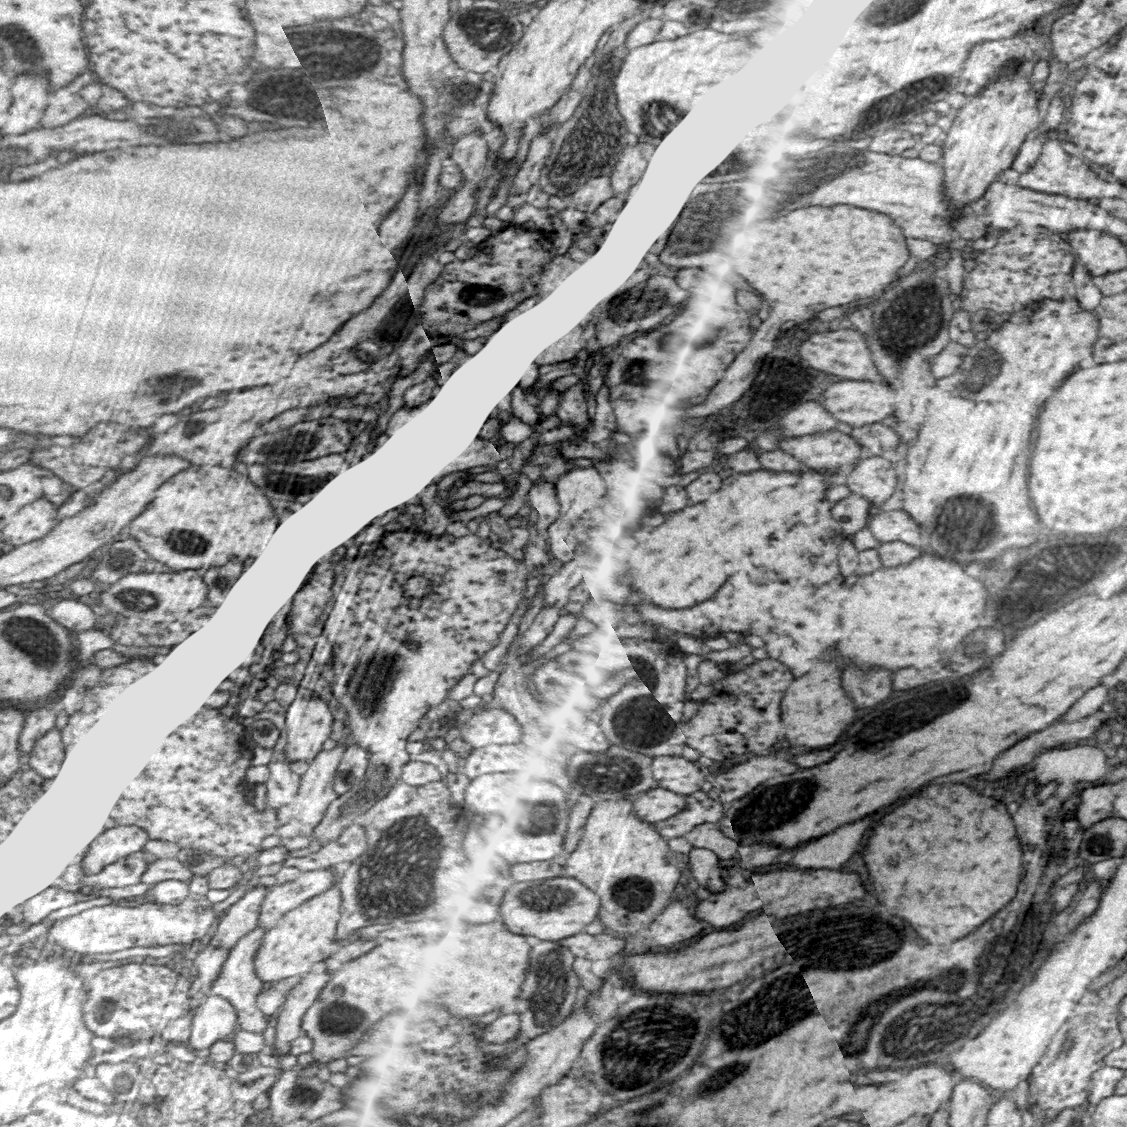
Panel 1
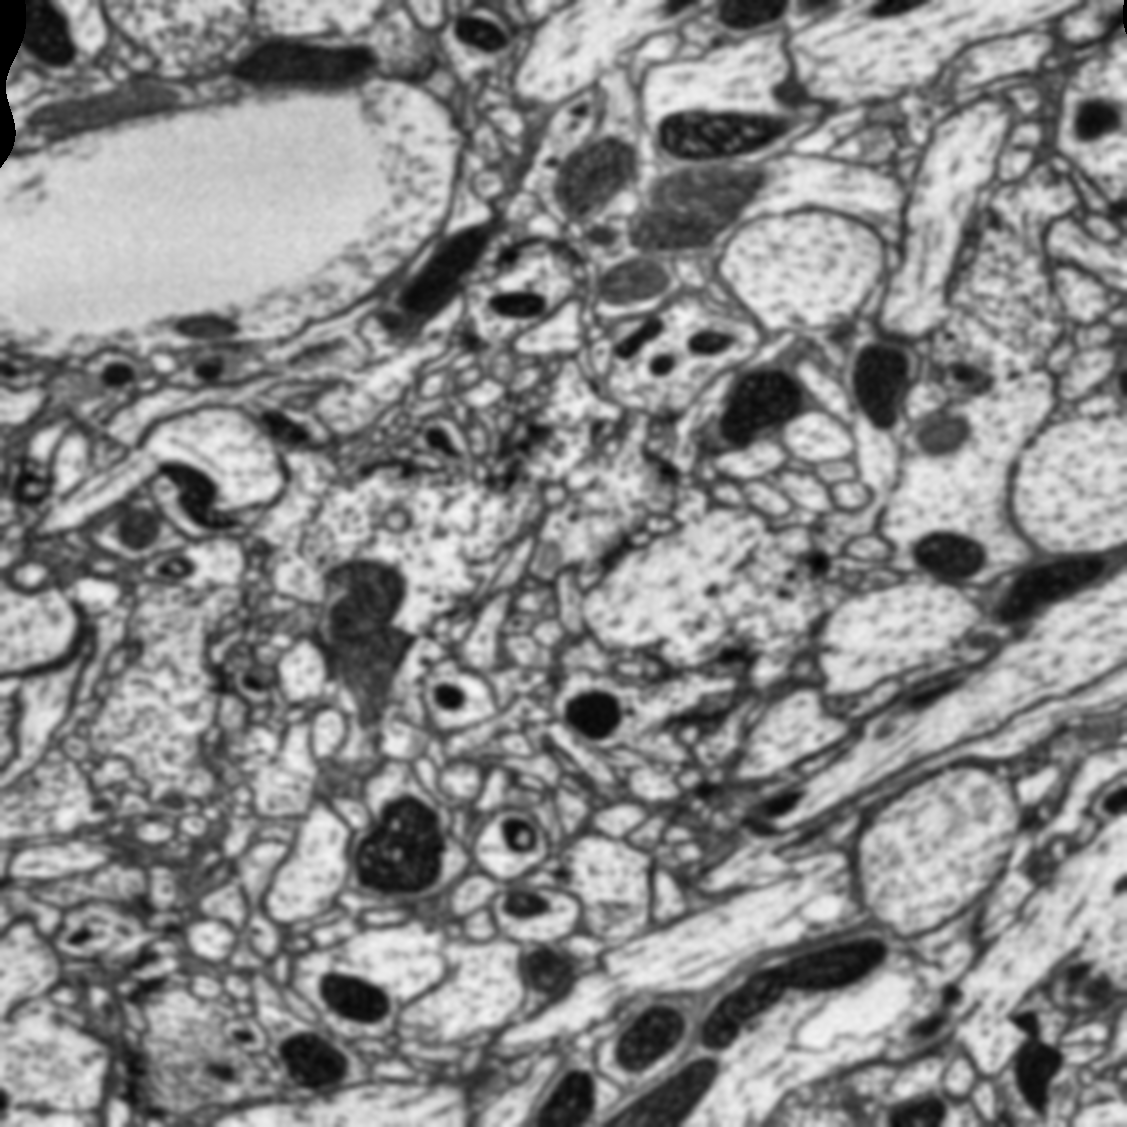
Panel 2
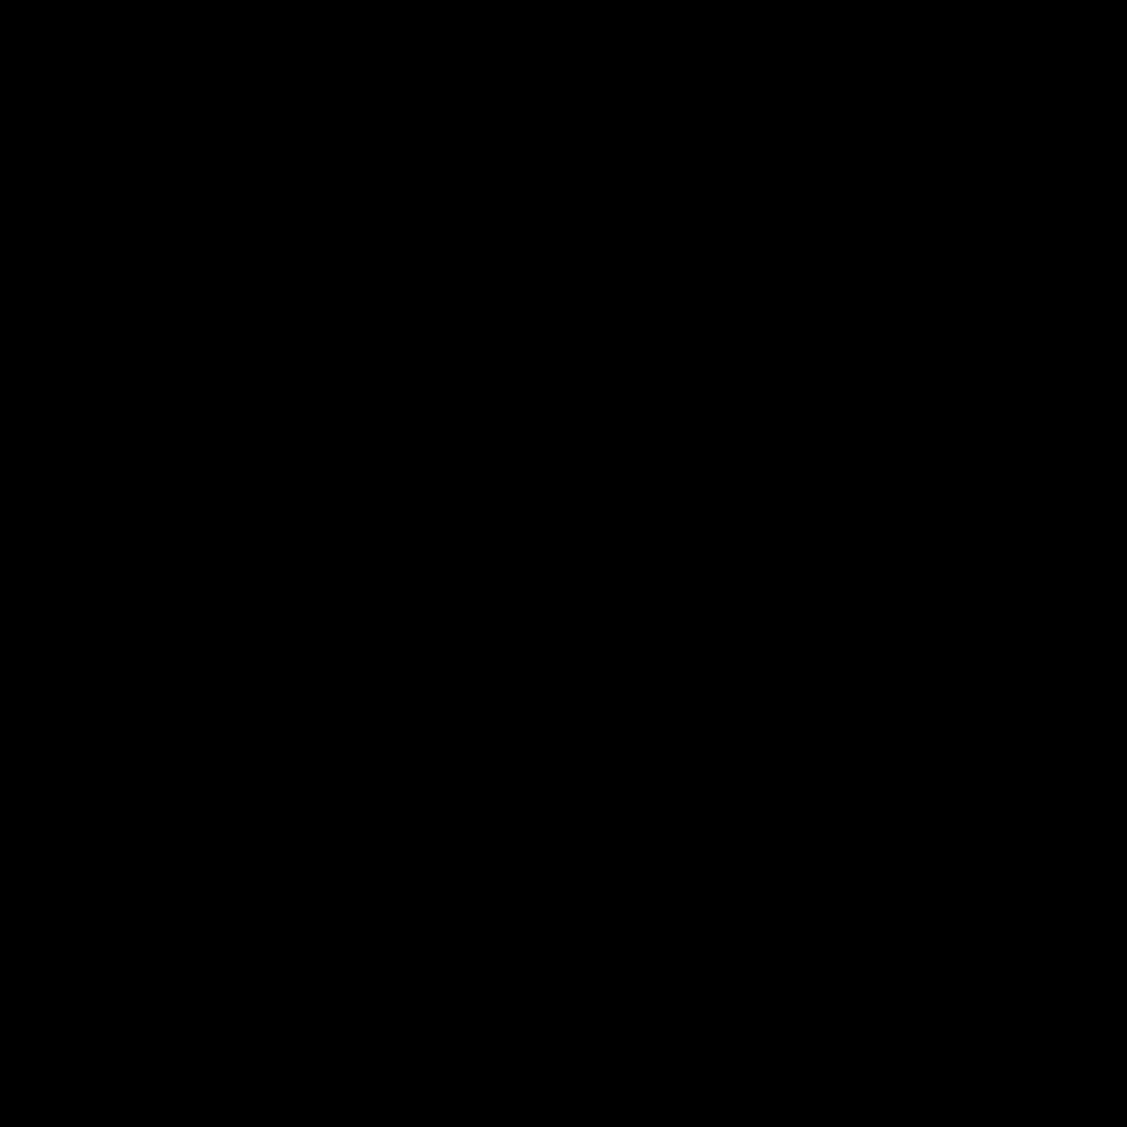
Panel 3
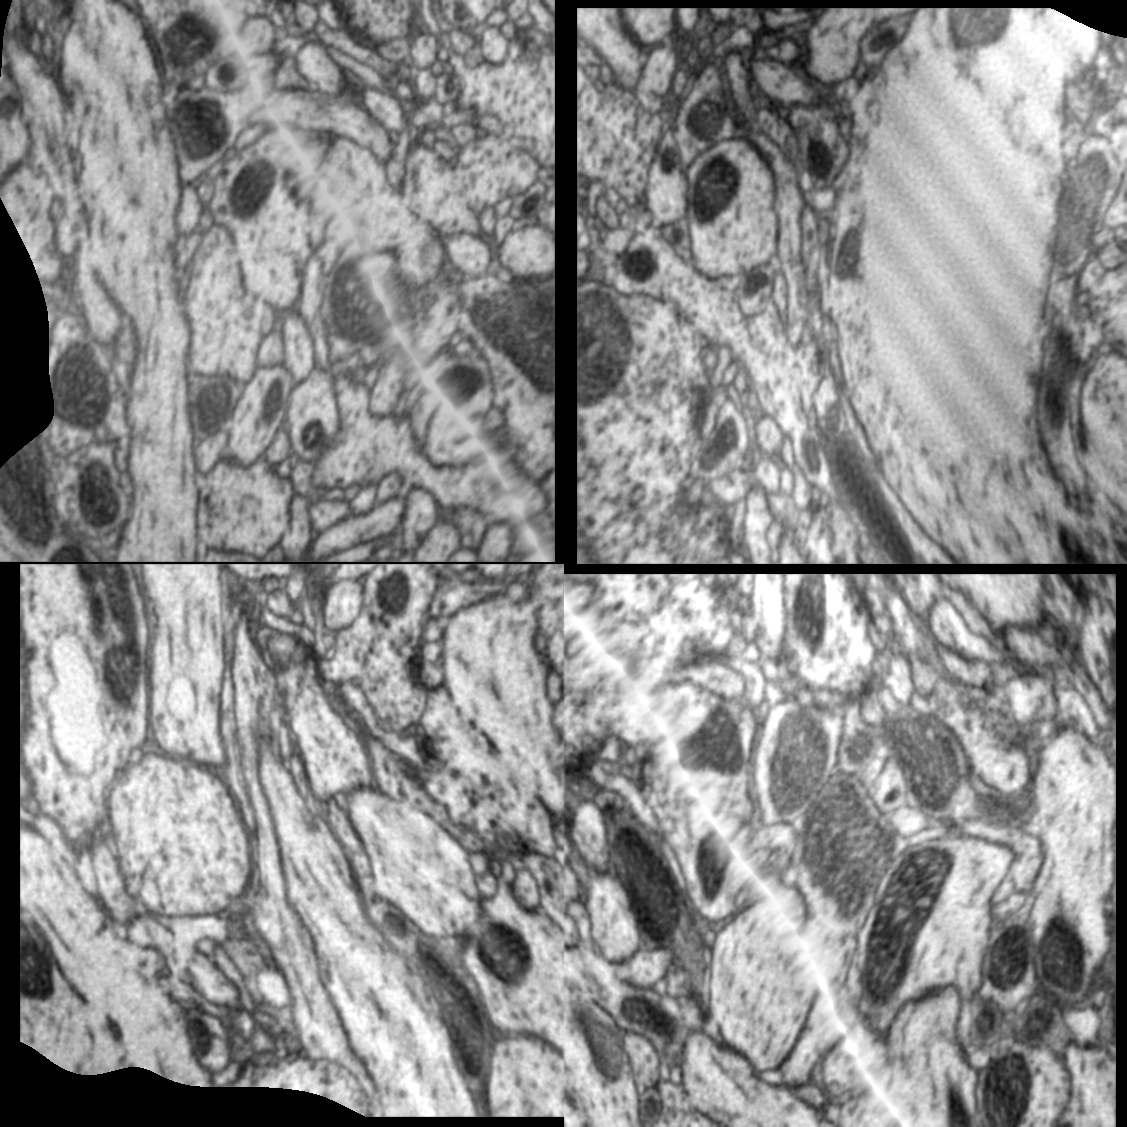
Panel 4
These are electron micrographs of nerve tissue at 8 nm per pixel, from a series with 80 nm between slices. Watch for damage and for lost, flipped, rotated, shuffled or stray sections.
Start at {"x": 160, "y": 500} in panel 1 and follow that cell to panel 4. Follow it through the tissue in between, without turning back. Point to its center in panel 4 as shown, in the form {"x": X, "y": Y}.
{"x": 732, "y": 225}

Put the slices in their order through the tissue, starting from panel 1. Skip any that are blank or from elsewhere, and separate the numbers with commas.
1, 2, 4

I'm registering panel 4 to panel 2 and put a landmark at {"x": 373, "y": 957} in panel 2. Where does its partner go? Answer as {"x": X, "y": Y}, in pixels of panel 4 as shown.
{"x": 285, "y": 228}

